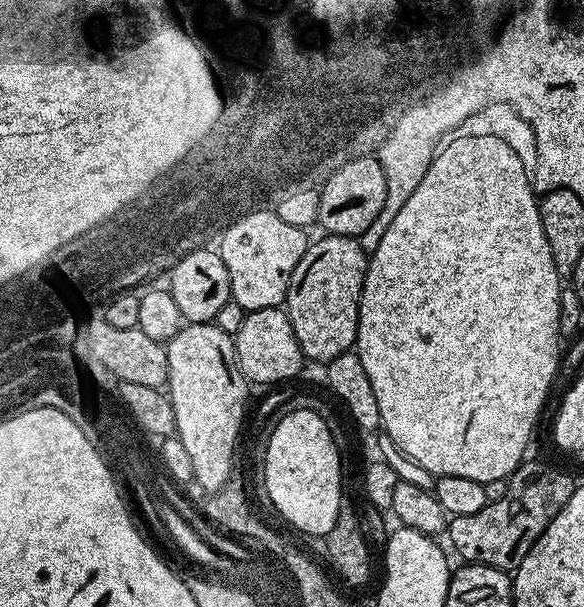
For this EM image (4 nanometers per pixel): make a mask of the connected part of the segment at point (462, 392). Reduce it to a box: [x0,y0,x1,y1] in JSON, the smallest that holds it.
[354,137,562,483]

